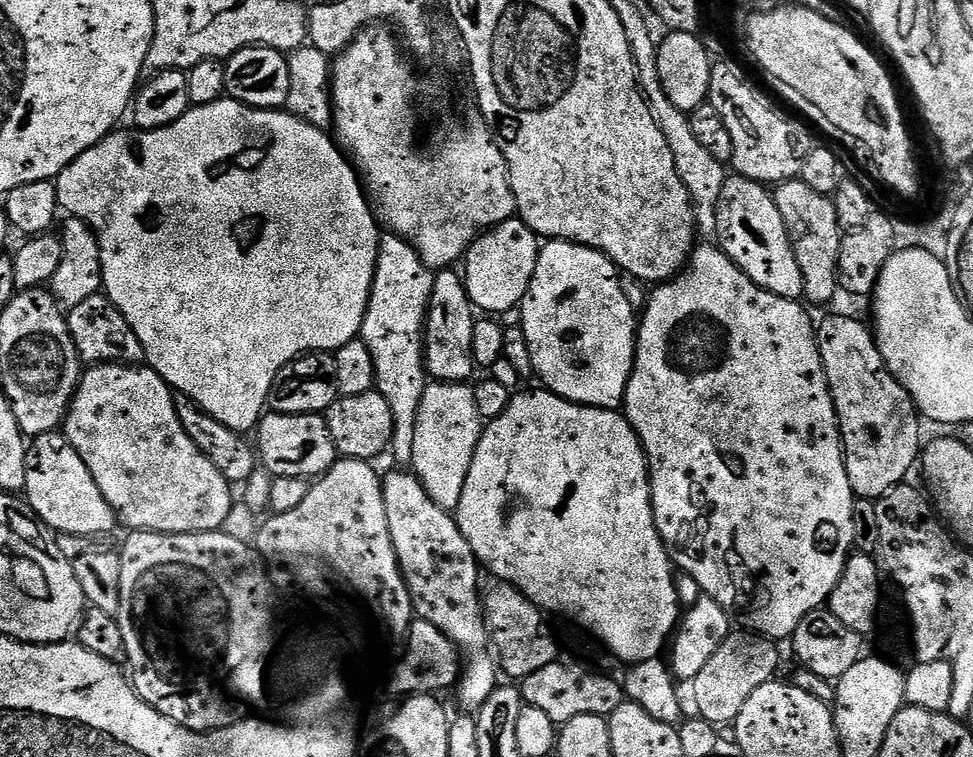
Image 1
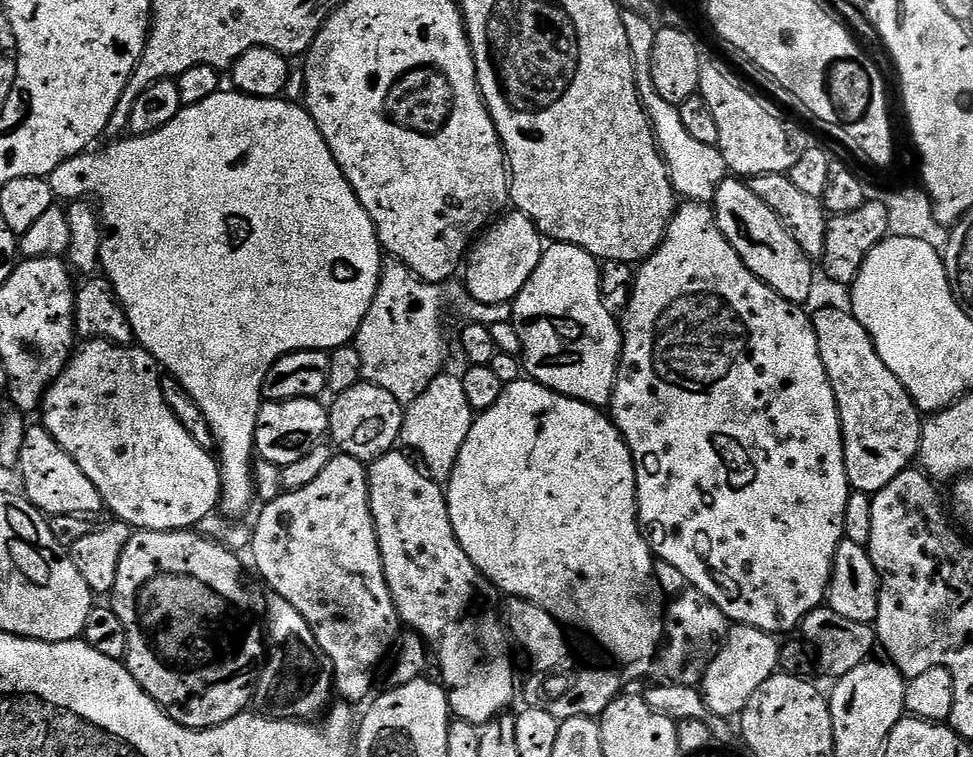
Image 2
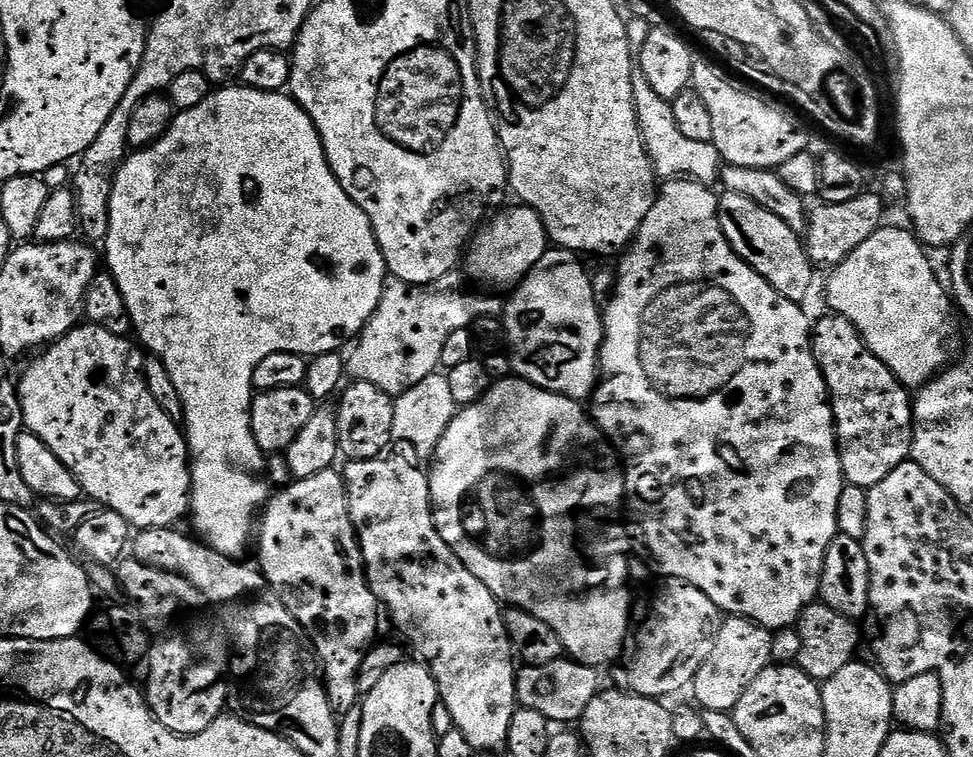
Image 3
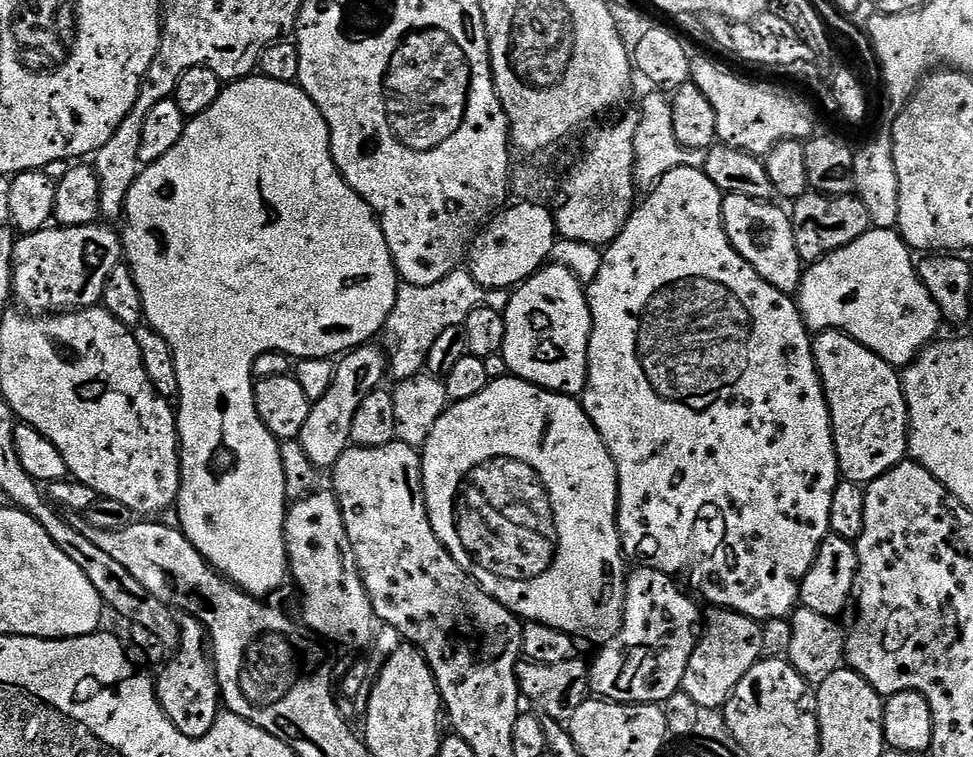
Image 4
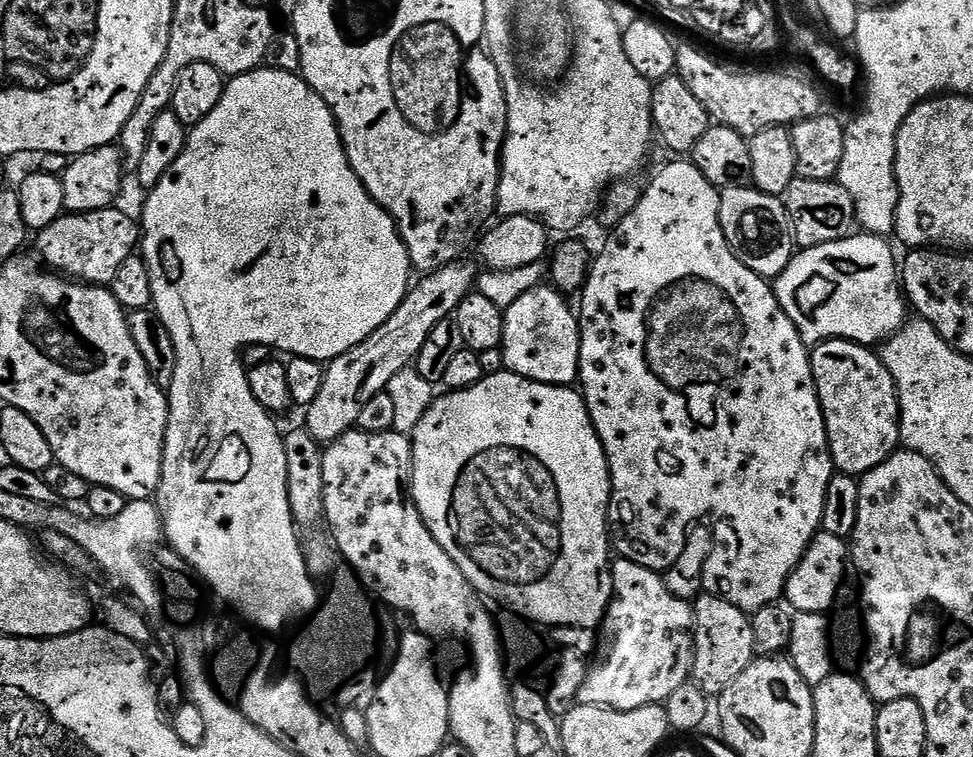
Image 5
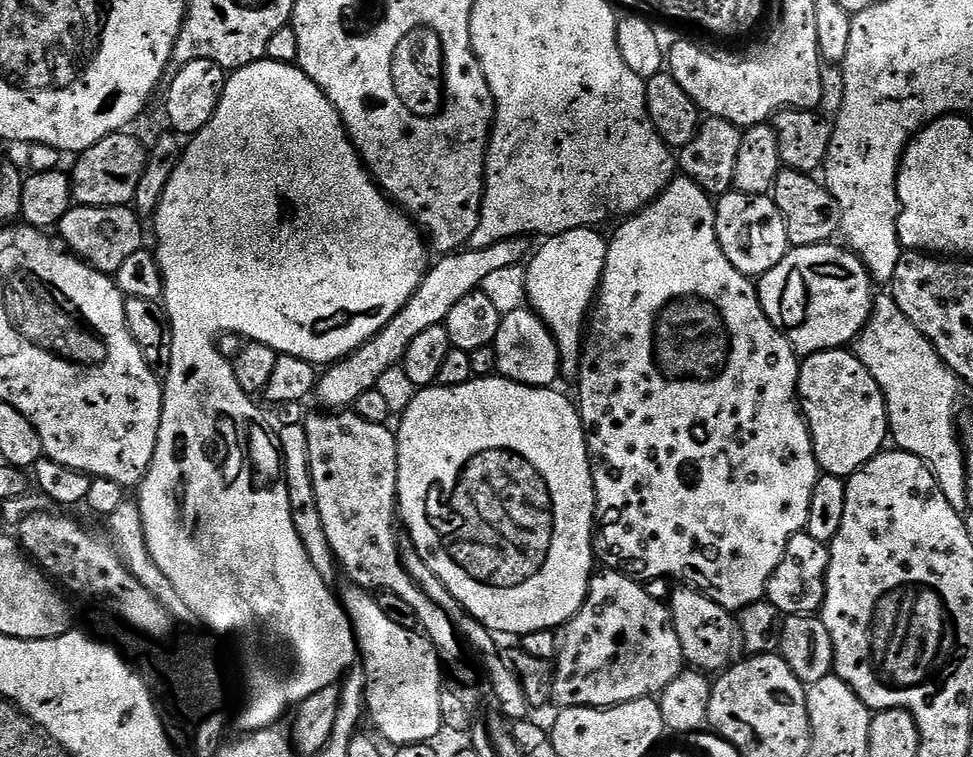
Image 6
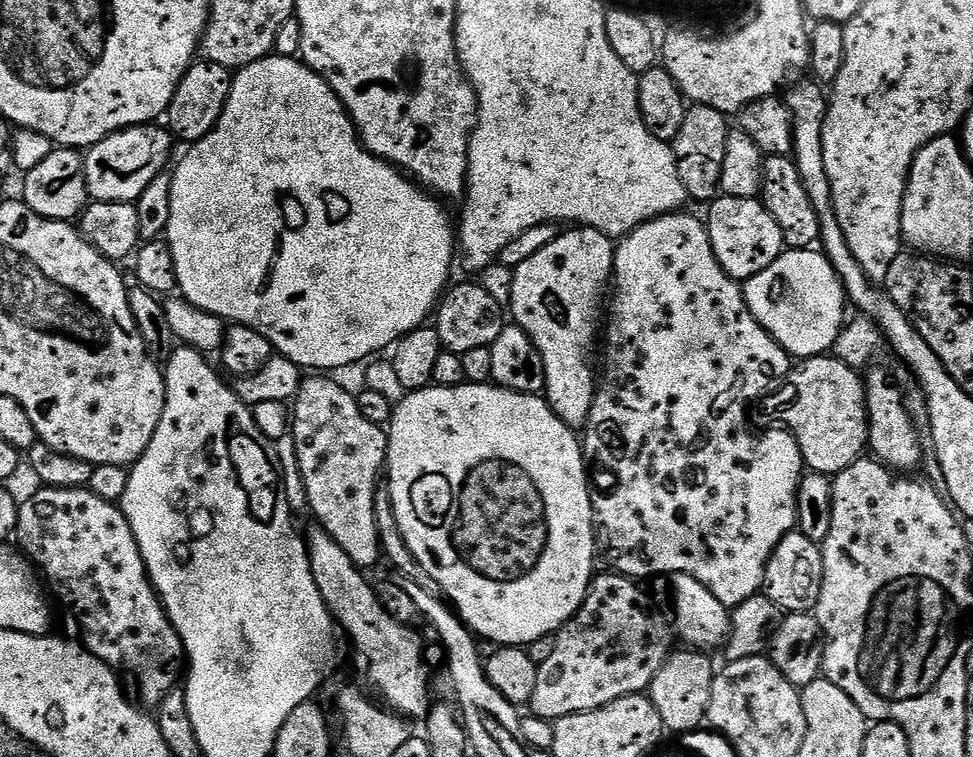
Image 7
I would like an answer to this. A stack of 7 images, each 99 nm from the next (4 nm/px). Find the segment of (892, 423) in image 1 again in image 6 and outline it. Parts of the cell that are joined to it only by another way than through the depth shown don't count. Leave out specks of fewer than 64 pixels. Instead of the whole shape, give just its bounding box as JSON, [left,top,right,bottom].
[798,348,889,478]

